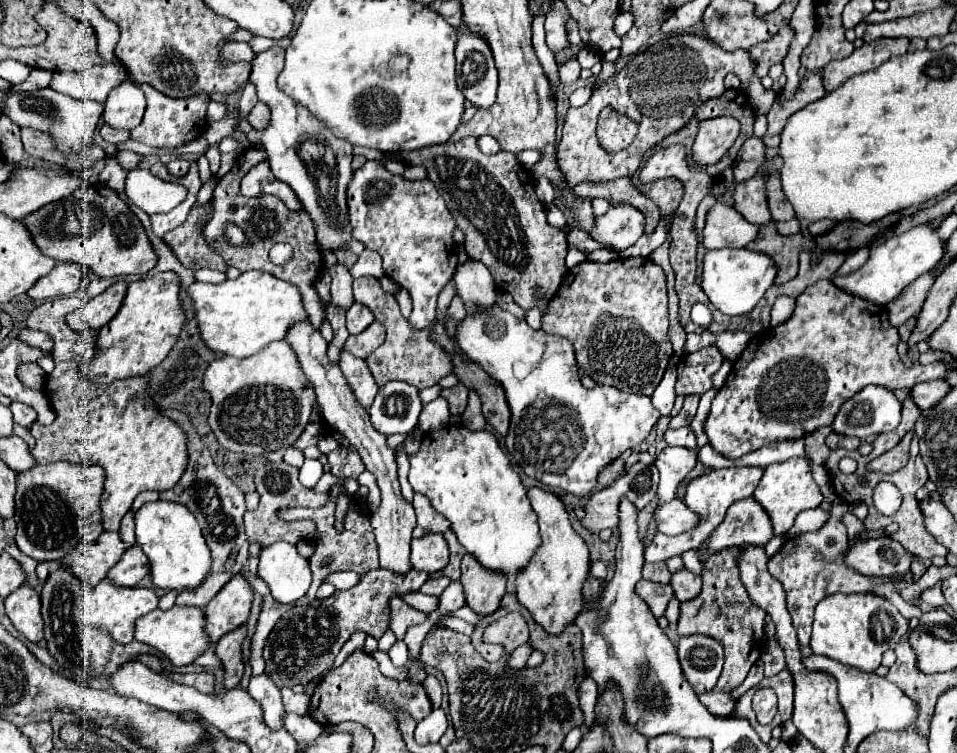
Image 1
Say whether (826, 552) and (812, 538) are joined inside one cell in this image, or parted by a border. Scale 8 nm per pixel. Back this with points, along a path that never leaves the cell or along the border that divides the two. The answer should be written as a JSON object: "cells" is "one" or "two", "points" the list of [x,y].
{"cells":"one","points":[[820,546]]}

